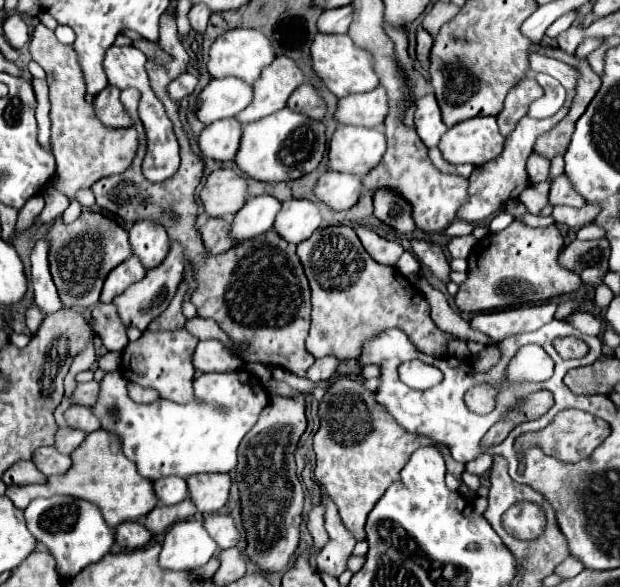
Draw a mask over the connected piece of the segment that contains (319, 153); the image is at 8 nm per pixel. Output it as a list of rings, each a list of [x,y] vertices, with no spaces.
[[[285,107],[269,117],[247,123],[243,127],[243,137],[235,155],[235,163],[247,177],[255,181],[293,181],[305,173],[311,173],[321,163],[325,147],[325,125]]]

